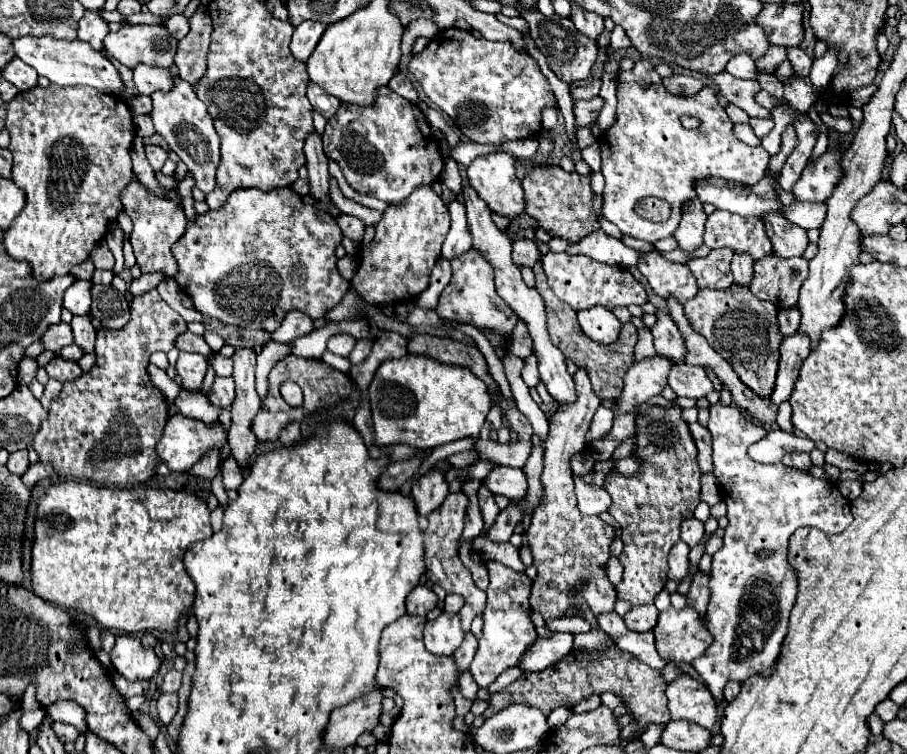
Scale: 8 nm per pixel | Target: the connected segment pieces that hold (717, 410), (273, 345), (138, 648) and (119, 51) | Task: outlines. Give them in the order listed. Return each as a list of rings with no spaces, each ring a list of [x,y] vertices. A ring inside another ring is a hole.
[[[715,403],[709,407],[709,411],[711,417],[707,429],[713,435],[713,473],[723,487],[723,501],[727,503],[729,525],[725,527],[723,547],[713,555],[709,571],[711,597],[705,621],[709,633],[713,635],[713,643],[691,665],[697,669],[705,687],[719,703],[723,701],[723,687],[727,681],[749,679],[757,673],[763,673],[767,677],[779,657],[781,643],[787,635],[789,613],[797,599],[797,575],[787,561],[787,541],[791,533],[799,527],[817,527],[825,533],[841,533],[847,525],[851,525],[853,519],[849,511],[849,501],[839,493],[837,485],[827,483],[823,479],[815,479],[803,471],[791,471],[783,463],[763,465],[749,459],[749,445],[753,445],[767,434],[767,429],[761,423],[747,419],[747,415],[743,415],[743,411],[735,405]],[[763,549],[771,551],[771,555],[759,557],[759,551]]]
[[[269,341],[261,347],[261,351],[257,353],[257,373],[255,373],[255,381],[257,381],[257,393],[263,399],[267,395],[267,375],[273,369],[273,365],[285,357],[287,353],[291,353],[291,347],[287,347],[287,343],[277,343],[277,341]]]
[[[119,635],[111,651],[111,663],[127,681],[143,681],[151,679],[163,661],[153,649],[143,647],[139,639],[131,635]]]
[[[121,25],[117,33],[107,33],[103,47],[129,69],[135,69],[139,63],[169,69],[173,65],[177,41],[163,25]]]

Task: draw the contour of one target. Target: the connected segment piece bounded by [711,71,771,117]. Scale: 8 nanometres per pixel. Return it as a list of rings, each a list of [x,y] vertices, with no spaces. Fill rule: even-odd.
[[[721,71],[717,75],[711,75],[711,81],[717,85],[719,93],[733,105],[741,107],[749,117],[769,117],[771,113],[757,105],[755,95],[761,91],[757,81],[745,81],[729,75],[727,71]]]

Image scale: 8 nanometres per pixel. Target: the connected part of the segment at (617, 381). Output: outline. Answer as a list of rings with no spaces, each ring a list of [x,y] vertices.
[[[537,261],[533,265],[533,273],[535,273],[535,279],[537,279],[537,291],[541,293],[541,297],[545,299],[545,307],[547,307],[547,327],[549,327],[549,335],[553,339],[553,345],[557,345],[563,355],[573,361],[579,369],[585,369],[589,373],[589,379],[591,379],[591,385],[593,385],[593,391],[599,399],[615,399],[619,393],[621,393],[621,387],[623,387],[623,375],[625,375],[625,369],[629,369],[633,365],[633,347],[637,343],[637,327],[633,323],[627,323],[621,327],[619,331],[619,339],[615,343],[609,343],[609,345],[601,345],[601,343],[593,343],[583,331],[581,327],[577,327],[577,315],[575,311],[561,299],[557,299],[553,295],[553,291],[549,289],[547,285],[547,277],[543,273],[543,267],[541,267],[541,261]]]

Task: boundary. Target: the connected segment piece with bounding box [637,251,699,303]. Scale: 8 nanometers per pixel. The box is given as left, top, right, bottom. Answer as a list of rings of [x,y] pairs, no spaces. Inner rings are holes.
[[[655,251],[641,253],[637,269],[649,281],[651,289],[663,299],[675,297],[679,303],[685,303],[699,291],[697,281],[687,265],[667,261]]]

